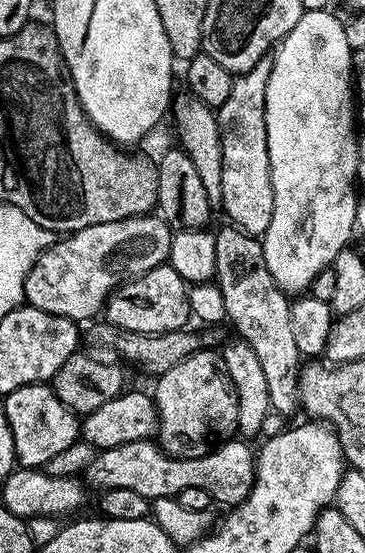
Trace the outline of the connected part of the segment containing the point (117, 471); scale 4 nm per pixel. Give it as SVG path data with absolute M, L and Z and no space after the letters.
M238 439L224 441L222 445L212 449L207 455L198 457L171 457L156 440L123 443L119 447L100 450L86 464L83 477L97 491L106 489L122 489L136 491L150 503L164 497L177 497L187 487L199 487L199 491L207 491L214 502L224 507L240 505L243 499L253 490L253 471L255 453Z

